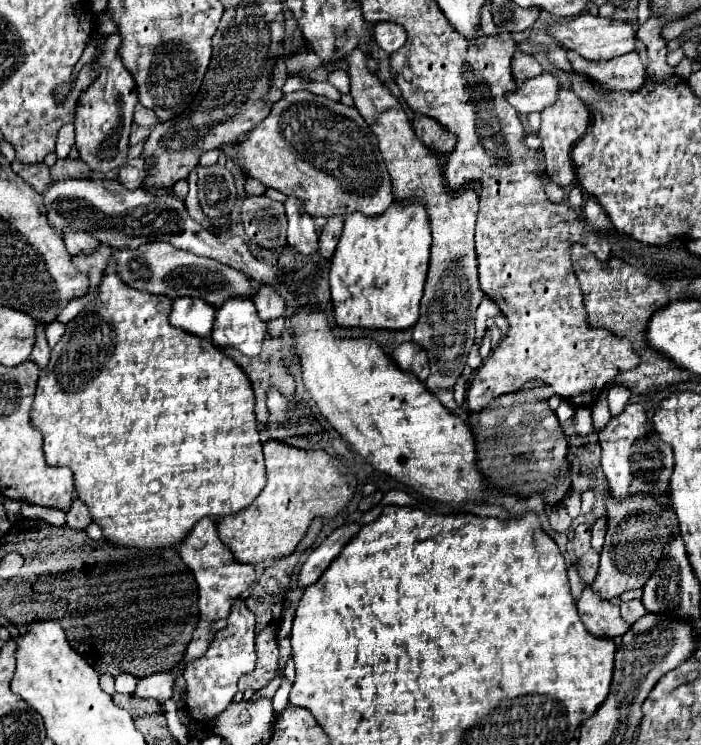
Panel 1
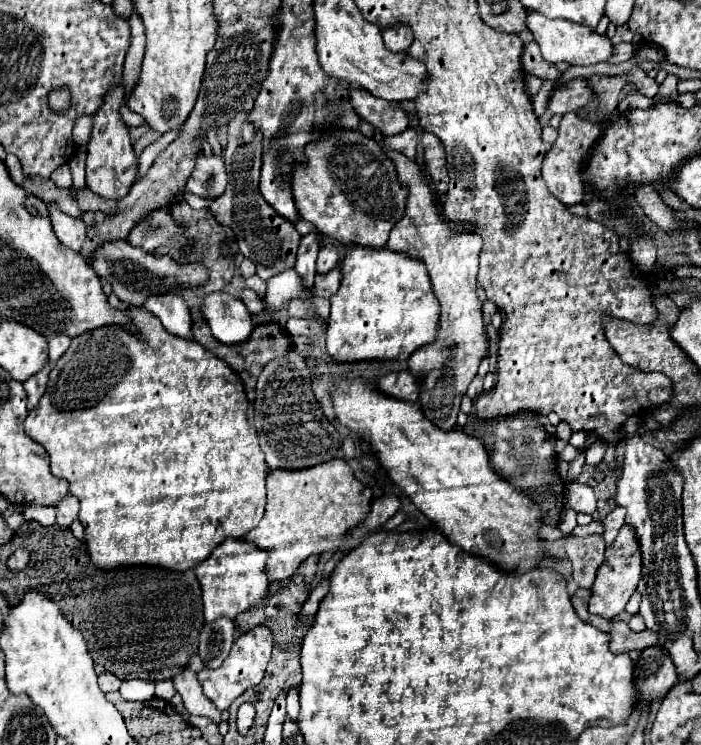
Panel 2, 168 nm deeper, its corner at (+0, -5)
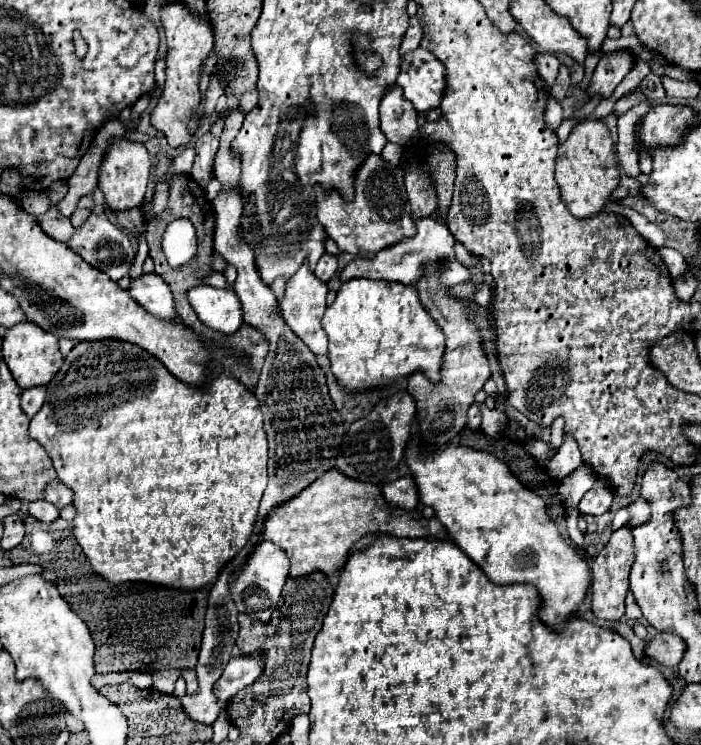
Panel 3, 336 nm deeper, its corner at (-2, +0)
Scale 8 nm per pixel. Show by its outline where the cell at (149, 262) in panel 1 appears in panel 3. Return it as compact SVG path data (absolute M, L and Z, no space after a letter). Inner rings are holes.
M93 210L91 216L87 218L87 222L75 230L75 234L71 236L71 240L67 242L67 246L71 250L75 250L87 264L91 264L93 268L109 274L111 280L119 280L123 276L127 276L127 272L131 270L133 262L135 262L135 254L133 254L133 246L127 238L127 234L117 228L101 210Z

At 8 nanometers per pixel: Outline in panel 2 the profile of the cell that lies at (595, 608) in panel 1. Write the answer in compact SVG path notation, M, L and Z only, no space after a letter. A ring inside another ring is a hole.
M611 621L611 623L613 623L613 629L611 629L611 651L613 653L643 651L651 645L659 645L659 649L663 649L663 653L667 653L667 649L659 643L655 633L651 633L649 629L645 629L643 633L633 633L629 629L629 625L623 621Z

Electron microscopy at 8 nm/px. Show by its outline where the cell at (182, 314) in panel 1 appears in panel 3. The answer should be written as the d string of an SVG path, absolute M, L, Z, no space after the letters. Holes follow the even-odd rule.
M143 274L131 286L129 294L137 300L149 314L161 320L177 320L177 310L173 302L171 288L157 274Z

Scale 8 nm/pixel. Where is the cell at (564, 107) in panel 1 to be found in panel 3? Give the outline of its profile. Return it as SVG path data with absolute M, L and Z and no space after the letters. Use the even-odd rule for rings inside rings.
M581 120L571 130L569 138L559 144L555 160L555 182L561 190L561 200L569 212L577 218L589 218L599 214L609 200L613 188L619 184L619 170L613 154L613 142L609 128L603 120Z

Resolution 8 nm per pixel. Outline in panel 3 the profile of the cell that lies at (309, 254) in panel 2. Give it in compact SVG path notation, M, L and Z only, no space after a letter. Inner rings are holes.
M305 260L301 264L301 268L295 272L295 276L287 282L285 296L281 300L281 314L287 322L287 326L309 346L309 350L313 354L327 354L327 336L321 328L321 318L327 308L325 298L327 298L327 284L313 276L313 272L309 270L309 264Z

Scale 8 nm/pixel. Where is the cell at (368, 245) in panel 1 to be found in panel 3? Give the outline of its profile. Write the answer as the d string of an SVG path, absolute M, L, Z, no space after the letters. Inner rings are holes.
M351 278L341 284L321 324L329 336L331 372L347 392L383 386L413 370L425 372L433 382L439 380L445 334L421 304L415 284Z

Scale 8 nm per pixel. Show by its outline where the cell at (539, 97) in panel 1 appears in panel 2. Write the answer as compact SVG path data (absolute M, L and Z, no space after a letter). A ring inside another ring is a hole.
M573 79L553 91L549 105L547 105L547 111L557 113L557 115L575 113L577 109L589 105L593 99L595 99L595 93L587 85L587 79Z

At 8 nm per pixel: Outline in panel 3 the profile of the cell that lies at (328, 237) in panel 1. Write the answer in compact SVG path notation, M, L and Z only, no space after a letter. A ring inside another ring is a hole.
M323 254L317 262L315 268L315 276L323 282L329 282L333 276L337 274L337 258L333 254Z

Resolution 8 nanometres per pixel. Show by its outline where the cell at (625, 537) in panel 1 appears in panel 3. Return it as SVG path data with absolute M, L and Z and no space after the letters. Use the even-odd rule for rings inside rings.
M619 528L611 534L605 548L597 554L591 566L591 610L601 620L619 620L625 614L625 594L629 592L629 570L633 566L633 536L629 528Z

